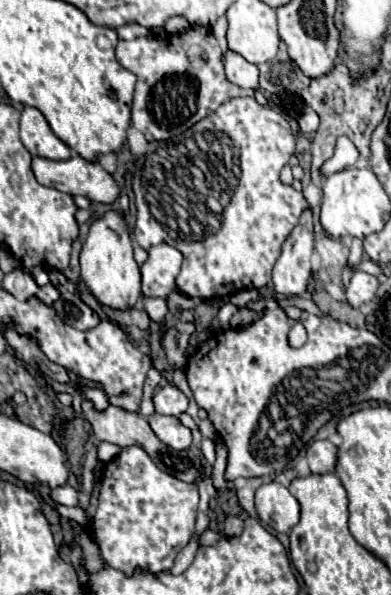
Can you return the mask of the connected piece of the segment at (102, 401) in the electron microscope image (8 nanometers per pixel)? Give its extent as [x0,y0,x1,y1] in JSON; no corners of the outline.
[80,386,108,410]

